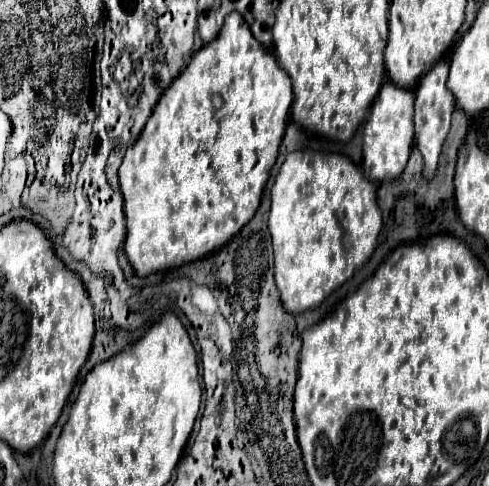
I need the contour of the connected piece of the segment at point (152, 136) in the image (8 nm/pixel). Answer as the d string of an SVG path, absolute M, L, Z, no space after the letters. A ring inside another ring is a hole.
M232 11L226 21L222 31L218 33L218 37L214 41L210 41L208 45L204 45L200 51L196 51L190 59L190 63L182 69L182 73L172 81L172 85L166 89L166 93L162 93L158 105L154 107L154 113L150 115L142 135L138 137L138 141L128 147L124 161L118 169L118 177L120 177L120 191L124 195L124 211L126 211L126 257L134 269L134 273L138 277L146 277L150 273L156 271L164 271L164 269L172 269L172 267L180 267L184 263L202 259L214 251L218 251L220 247L224 247L236 233L240 233L240 229L254 217L260 199L262 199L262 191L264 185L268 181L270 169L276 163L278 157L278 147L282 141L282 135L286 131L286 121L288 121L288 111L292 105L292 85L290 85L290 77L286 75L286 71L278 65L274 53L270 53L266 47L262 47L248 23L242 19L240 13ZM214 99L220 99L220 105L214 105Z

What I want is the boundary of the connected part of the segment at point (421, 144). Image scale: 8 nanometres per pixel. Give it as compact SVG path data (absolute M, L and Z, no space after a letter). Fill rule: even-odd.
M440 61L434 65L434 69L422 77L418 89L416 89L416 103L414 103L414 125L416 125L416 133L414 133L414 141L422 153L424 159L424 169L422 175L432 181L436 171L438 171L438 157L442 153L442 145L444 139L448 135L450 129L450 117L452 111L456 109L456 101L452 91L446 87L446 79L448 79L448 63Z

